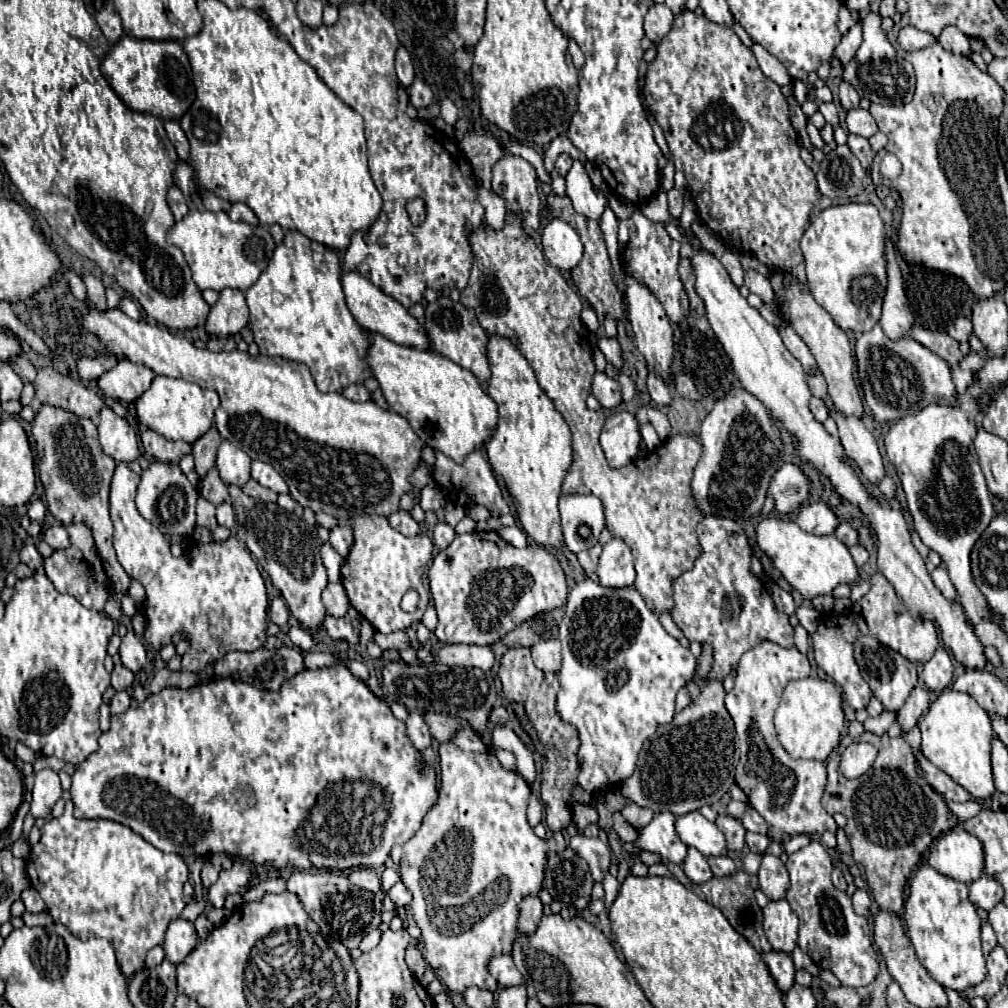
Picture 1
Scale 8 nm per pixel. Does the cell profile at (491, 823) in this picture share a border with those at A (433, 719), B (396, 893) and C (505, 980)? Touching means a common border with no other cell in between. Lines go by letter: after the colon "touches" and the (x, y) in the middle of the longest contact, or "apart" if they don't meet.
A: touches (451, 738)
B: touches (409, 891)
C: touches (488, 969)

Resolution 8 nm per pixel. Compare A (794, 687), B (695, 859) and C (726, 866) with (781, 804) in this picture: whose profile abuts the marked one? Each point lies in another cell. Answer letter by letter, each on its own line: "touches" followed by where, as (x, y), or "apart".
A: touches (776, 731)
B: apart
C: apart

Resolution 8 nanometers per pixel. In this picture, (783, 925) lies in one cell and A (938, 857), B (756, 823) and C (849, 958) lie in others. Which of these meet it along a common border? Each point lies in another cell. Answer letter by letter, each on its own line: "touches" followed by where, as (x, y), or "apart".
A: apart
B: apart
C: touches (796, 916)

